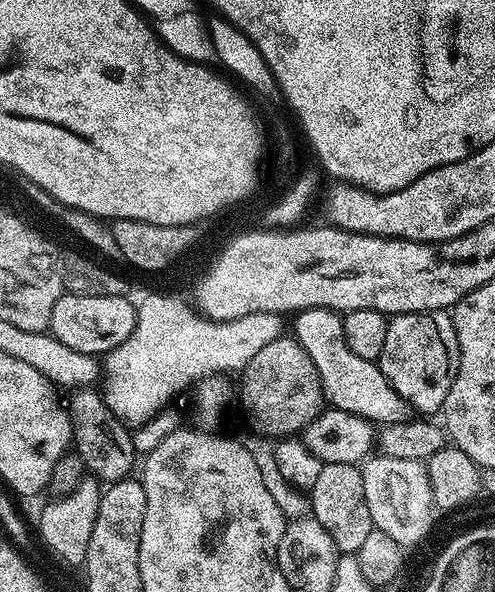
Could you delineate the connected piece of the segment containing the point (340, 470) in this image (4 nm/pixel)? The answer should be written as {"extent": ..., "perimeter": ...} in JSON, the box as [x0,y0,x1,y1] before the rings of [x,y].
{"extent":[310,462,374,555],"perimeter":[[[325,462],[318,475],[318,480],[310,489],[310,514],[316,518],[319,524],[322,524],[326,531],[330,532],[330,537],[334,540],[341,555],[355,555],[358,548],[362,548],[366,536],[374,529],[370,508],[366,508],[366,488],[362,488],[362,476],[360,475],[361,467],[359,465],[351,466],[350,464],[334,464]]]}

